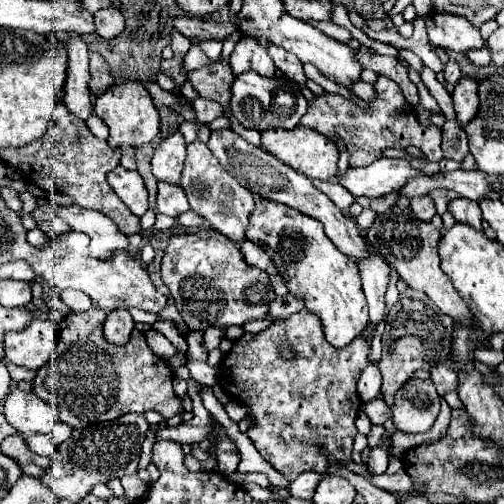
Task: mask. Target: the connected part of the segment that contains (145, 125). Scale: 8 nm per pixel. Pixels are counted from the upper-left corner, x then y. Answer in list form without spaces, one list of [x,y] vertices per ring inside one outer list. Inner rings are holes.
[[[128,81],[128,83],[120,83],[120,85],[112,85],[104,91],[104,95],[98,95],[94,101],[94,113],[108,125],[110,135],[106,139],[106,143],[110,145],[110,149],[120,149],[120,147],[140,147],[150,143],[160,127],[160,117],[158,111],[148,95],[148,91],[136,83],[136,81]]]

